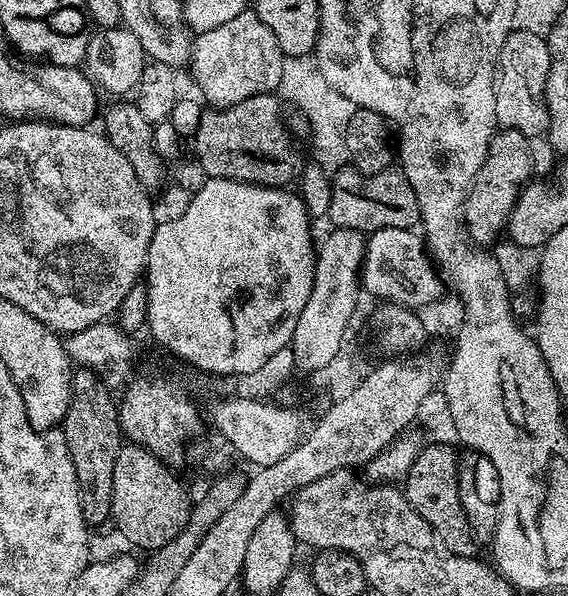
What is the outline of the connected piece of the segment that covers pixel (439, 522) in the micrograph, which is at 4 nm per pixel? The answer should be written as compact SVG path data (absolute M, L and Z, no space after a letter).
M431 442L424 445L413 460L405 479L405 493L409 504L433 528L440 547L448 554L460 554L462 558L472 557L476 553L476 535L465 516L465 508L459 495L460 455L450 445Z

